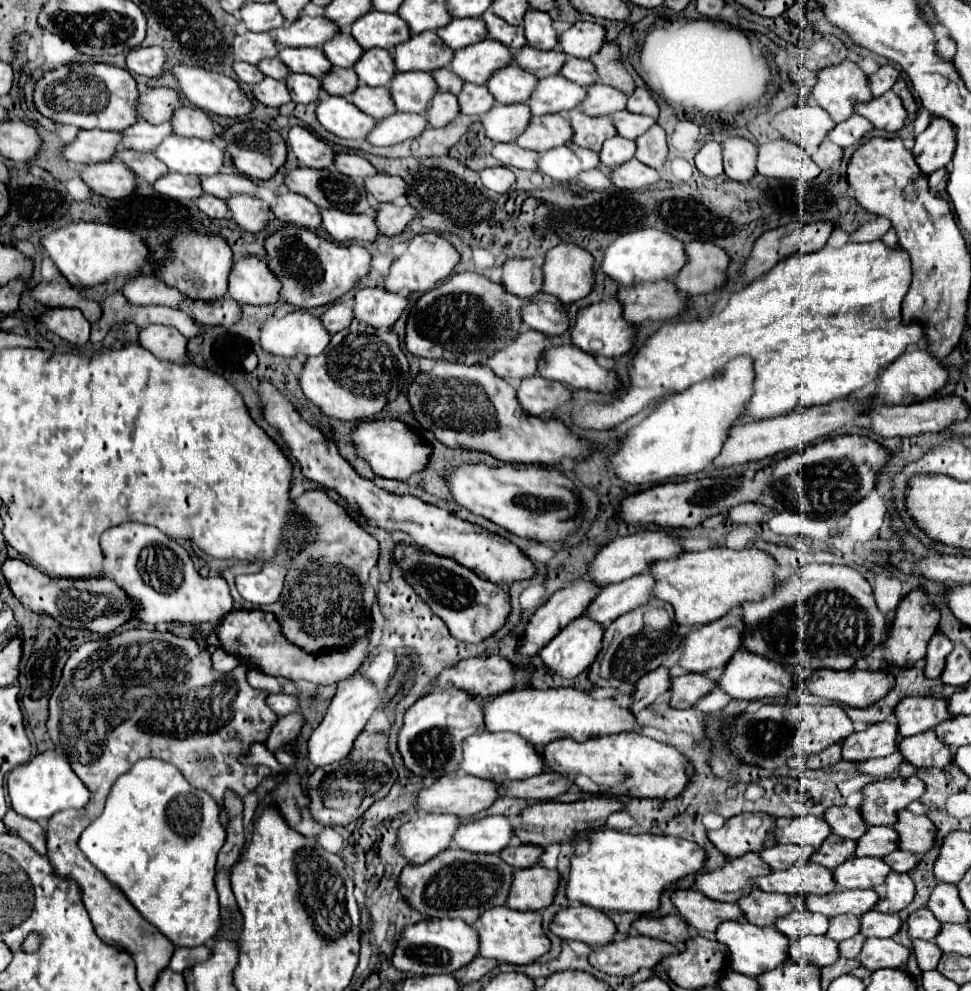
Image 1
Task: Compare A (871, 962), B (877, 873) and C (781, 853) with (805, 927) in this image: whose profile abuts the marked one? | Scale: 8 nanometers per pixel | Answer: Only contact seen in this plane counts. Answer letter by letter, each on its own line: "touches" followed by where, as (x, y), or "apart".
A: apart
B: apart
C: apart

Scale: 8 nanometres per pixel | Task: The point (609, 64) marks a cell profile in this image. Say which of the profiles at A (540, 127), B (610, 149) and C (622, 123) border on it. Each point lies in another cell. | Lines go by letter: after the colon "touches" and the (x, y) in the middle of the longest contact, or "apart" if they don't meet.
A: apart
B: apart
C: apart

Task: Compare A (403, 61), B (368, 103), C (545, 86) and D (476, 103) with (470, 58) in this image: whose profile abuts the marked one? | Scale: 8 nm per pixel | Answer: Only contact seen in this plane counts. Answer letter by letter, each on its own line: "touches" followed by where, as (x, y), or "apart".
A: touches (451, 58)
B: apart
C: apart
D: touches (474, 83)

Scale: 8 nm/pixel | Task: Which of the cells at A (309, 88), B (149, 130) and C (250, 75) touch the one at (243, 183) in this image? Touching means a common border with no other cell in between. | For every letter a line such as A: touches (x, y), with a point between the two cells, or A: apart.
A: apart
B: apart
C: apart

